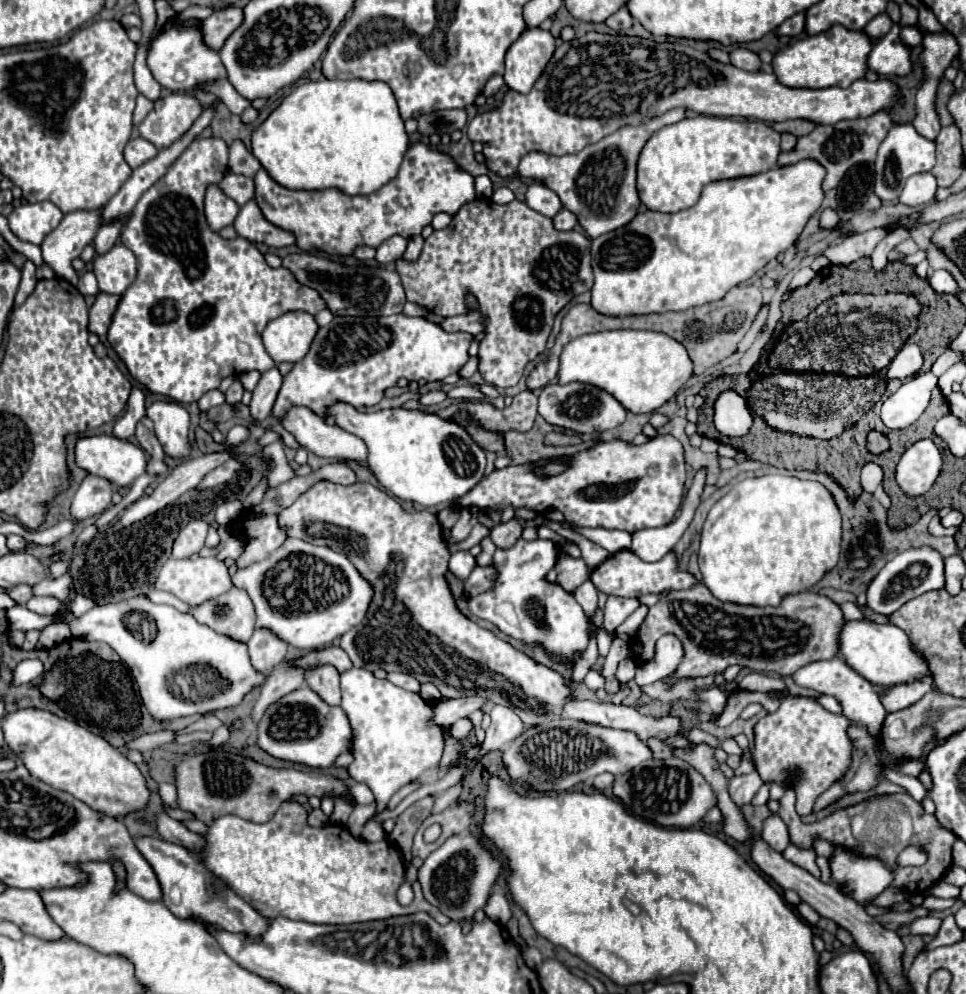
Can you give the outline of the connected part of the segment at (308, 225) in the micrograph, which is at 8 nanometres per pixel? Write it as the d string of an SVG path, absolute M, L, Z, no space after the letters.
M422 142L410 144L396 178L368 196L348 196L338 188L310 192L288 190L274 182L264 168L254 176L254 186L254 200L268 222L292 232L300 250L320 250L332 256L354 254L354 250L360 246L378 248L394 234L404 238L418 236L436 214L446 212L454 216L464 204L476 200L474 178L460 168L450 154L434 150Z

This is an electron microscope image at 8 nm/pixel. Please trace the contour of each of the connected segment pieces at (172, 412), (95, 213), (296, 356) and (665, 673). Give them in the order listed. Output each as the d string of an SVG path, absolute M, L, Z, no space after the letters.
M154 402L146 414L154 422L154 434L164 448L164 454L174 460L190 458L192 444L188 440L188 412L174 402Z
M76 210L62 218L60 226L52 230L42 248L42 258L54 268L60 278L66 278L70 284L78 284L78 274L72 268L72 260L80 256L86 244L94 242L94 236L102 224L102 210Z
M296 310L296 312L286 312L280 318L268 322L268 326L262 332L262 342L270 358L280 364L280 362L300 362L314 336L318 332L318 324L314 316Z
M664 634L656 642L656 654L652 660L642 662L636 672L636 684L648 686L668 678L684 658L684 646L676 634Z

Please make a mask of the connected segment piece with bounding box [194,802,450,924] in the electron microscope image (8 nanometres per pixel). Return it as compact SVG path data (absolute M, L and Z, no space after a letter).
M284 802L274 818L264 824L256 824L238 816L222 816L212 826L208 836L206 854L194 854L204 860L204 864L220 878L228 882L246 902L250 902L260 914L266 916L284 916L290 920L304 920L314 924L352 924L352 922L368 922L382 920L392 916L406 916L416 912L430 914L438 924L448 924L450 920L432 904L428 904L422 896L420 884L414 882L414 902L410 906L400 906L396 900L396 892L400 884L406 880L406 870L400 860L398 850L390 842L360 842L356 840L344 826L328 824L322 828L312 828L306 824L306 808L296 802Z

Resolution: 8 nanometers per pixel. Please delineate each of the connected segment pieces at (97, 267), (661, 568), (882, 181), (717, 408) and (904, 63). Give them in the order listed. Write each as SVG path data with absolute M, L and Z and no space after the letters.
M116 244L106 254L96 254L92 260L92 272L98 280L100 292L122 294L136 274L136 256L124 246Z
M620 550L612 554L604 564L600 564L592 574L590 580L594 582L598 592L604 592L608 596L632 596L640 598L644 594L658 594L668 590L686 590L696 584L696 580L688 572L678 570L678 562L674 554L666 554L660 562L642 562L634 552Z
M894 124L888 132L886 140L878 148L876 158L876 180L874 180L874 194L882 202L898 202L906 180L918 172L930 172L934 166L934 142L922 138L912 124Z
M724 390L714 402L714 426L720 434L726 434L726 426L730 430L730 438L746 436L752 426L752 410L748 400L740 396L736 390Z
M898 24L892 26L890 34L874 42L868 66L880 76L908 76L912 72L912 54L900 38Z

